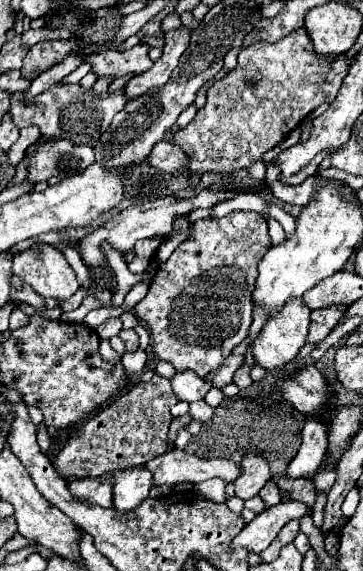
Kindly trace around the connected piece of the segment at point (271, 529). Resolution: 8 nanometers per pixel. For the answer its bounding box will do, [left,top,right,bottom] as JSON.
[233,501,313,553]

